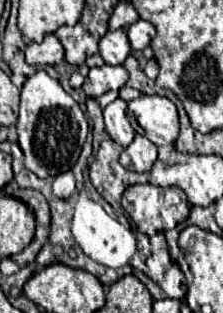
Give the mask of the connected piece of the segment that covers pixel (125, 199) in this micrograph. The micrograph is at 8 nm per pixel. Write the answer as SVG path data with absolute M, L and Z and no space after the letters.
M152 184L128 186L122 196L122 206L138 226L140 232L152 236L162 230L160 208L164 202L164 190Z

